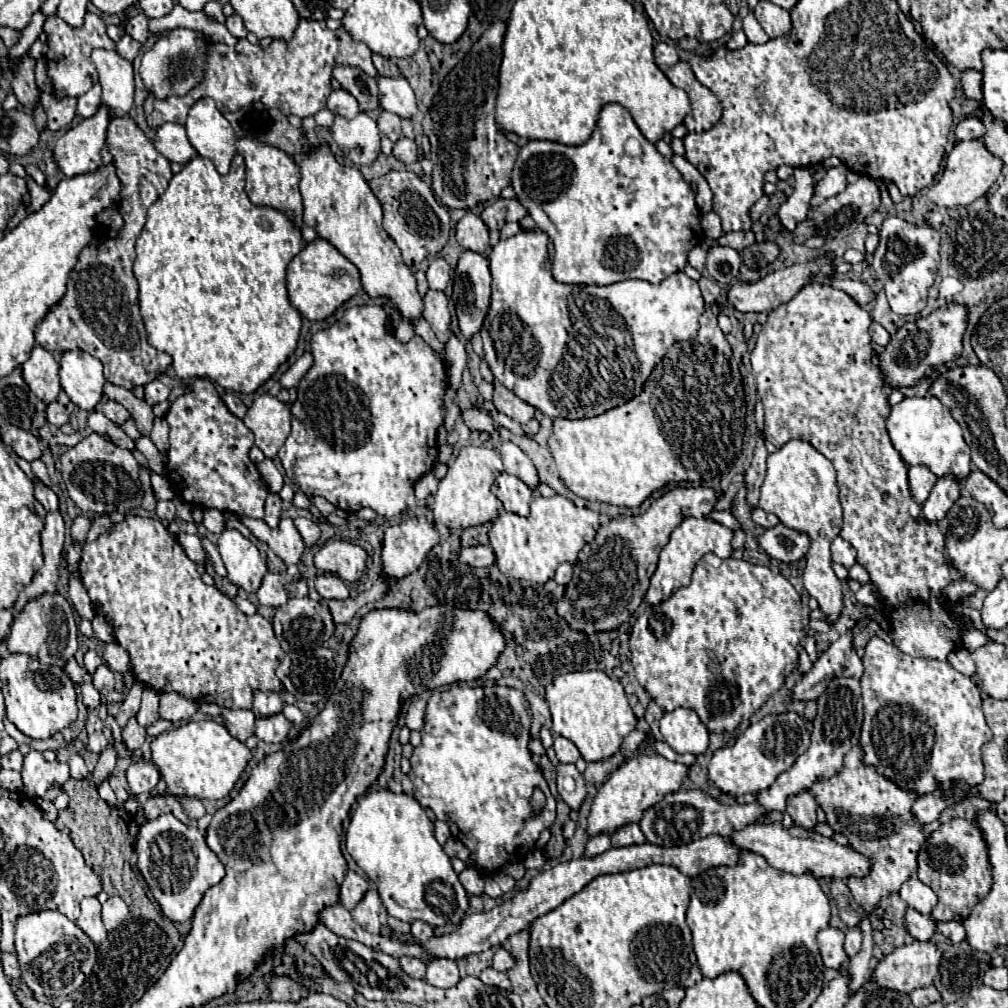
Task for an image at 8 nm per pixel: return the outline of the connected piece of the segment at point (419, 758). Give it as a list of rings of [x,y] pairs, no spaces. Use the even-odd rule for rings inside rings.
[[[451,685],[447,689],[437,689],[433,691],[429,703],[427,703],[427,713],[425,713],[425,721],[427,725],[421,729],[421,745],[413,749],[413,755],[411,755],[411,773],[409,773],[409,779],[413,781],[415,785],[415,797],[417,801],[423,805],[423,807],[429,807],[433,809],[433,813],[437,815],[437,819],[445,821],[449,827],[451,827],[451,835],[455,839],[459,839],[463,845],[467,845],[473,853],[473,861],[477,863],[475,867],[481,869],[483,873],[493,873],[497,871],[499,867],[503,867],[507,861],[523,861],[525,855],[535,847],[535,841],[539,837],[539,833],[543,829],[549,829],[555,821],[555,799],[547,787],[547,781],[541,773],[541,769],[533,763],[531,759],[531,753],[527,749],[527,743],[529,743],[529,723],[531,723],[531,711],[529,711],[529,703],[525,699],[525,695],[517,689],[511,689],[511,687],[501,687],[501,685],[483,685],[481,687],[461,687],[461,685]],[[533,789],[541,789],[547,797],[547,803],[543,807],[543,811],[539,815],[533,815],[531,813],[531,795],[533,795]]]

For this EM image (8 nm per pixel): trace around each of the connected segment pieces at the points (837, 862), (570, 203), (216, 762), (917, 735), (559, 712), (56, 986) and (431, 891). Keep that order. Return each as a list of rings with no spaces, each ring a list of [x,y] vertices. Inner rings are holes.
[[[751,823],[743,831],[735,831],[731,839],[737,847],[763,855],[771,867],[791,875],[811,873],[815,877],[825,879],[847,879],[847,877],[865,877],[871,869],[871,861],[867,861],[867,857],[863,857],[859,851],[851,849],[849,845],[839,845],[833,839],[827,839],[815,831],[805,831],[801,827],[785,829],[781,823],[773,825]]]
[[[617,103],[601,109],[597,127],[591,139],[577,147],[567,147],[553,141],[529,141],[513,167],[511,185],[519,203],[537,223],[537,229],[553,241],[553,277],[559,283],[571,285],[611,285],[625,279],[643,279],[661,283],[669,275],[687,265],[687,255],[703,241],[701,211],[695,205],[695,193],[683,181],[681,173],[649,143],[635,125],[629,111]],[[629,137],[641,141],[641,157],[629,157],[623,145]]]
[[[191,721],[173,731],[161,733],[151,743],[153,761],[159,765],[169,795],[185,795],[199,799],[223,799],[231,793],[237,779],[251,759],[251,749],[231,737],[225,725],[207,721]]]
[[[873,637],[867,643],[863,665],[865,673],[861,677],[861,697],[865,703],[865,721],[859,737],[863,763],[875,765],[883,777],[895,781],[901,789],[911,789],[919,797],[937,789],[951,795],[955,791],[955,783],[965,783],[971,789],[977,787],[985,777],[981,747],[991,741],[991,729],[987,727],[981,711],[977,685],[963,673],[955,671],[947,661],[911,657],[895,645],[885,643],[881,637]]]
[[[573,671],[559,675],[547,685],[545,701],[553,715],[553,731],[573,741],[587,763],[605,761],[615,755],[623,739],[637,725],[637,717],[625,697],[623,685],[603,671]]]
[[[39,911],[19,917],[15,925],[15,947],[23,971],[21,981],[39,997],[67,997],[83,985],[97,961],[93,941],[59,911]]]
[[[389,789],[367,793],[359,801],[355,815],[351,817],[351,823],[347,829],[347,851],[355,859],[355,863],[365,871],[365,875],[371,881],[375,881],[379,897],[387,913],[391,913],[391,917],[397,917],[409,923],[419,919],[429,923],[431,927],[439,927],[447,923],[459,925],[461,919],[465,917],[469,909],[469,895],[463,889],[457,873],[453,871],[449,855],[437,843],[433,835],[431,819],[425,815],[423,807],[411,795],[405,795],[405,793],[397,795],[397,793],[391,793]]]

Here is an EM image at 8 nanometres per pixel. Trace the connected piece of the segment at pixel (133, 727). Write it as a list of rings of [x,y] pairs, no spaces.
[[[133,717],[133,719],[129,719],[127,727],[123,729],[123,739],[125,739],[127,747],[129,747],[131,751],[137,751],[137,749],[141,747],[141,743],[145,741],[145,737],[147,737],[145,727],[143,727],[143,725],[139,725],[135,717]]]

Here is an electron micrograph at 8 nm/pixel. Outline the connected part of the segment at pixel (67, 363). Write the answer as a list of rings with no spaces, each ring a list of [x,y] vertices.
[[[79,349],[63,351],[59,361],[59,379],[69,399],[85,411],[93,411],[103,397],[103,365]]]

